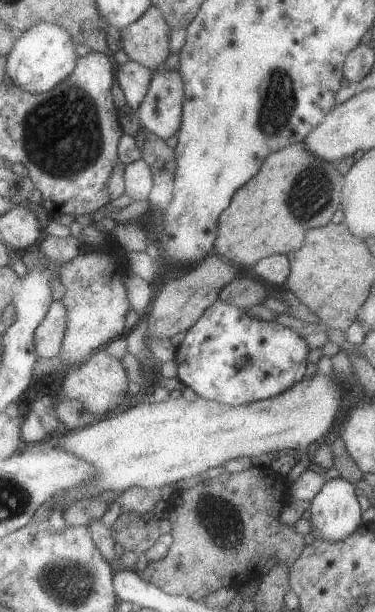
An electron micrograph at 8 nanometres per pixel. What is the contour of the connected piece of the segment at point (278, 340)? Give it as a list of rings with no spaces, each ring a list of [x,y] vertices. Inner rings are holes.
[[[216,299],[184,333],[182,343],[175,349],[173,361],[177,368],[176,378],[185,387],[190,388],[197,398],[230,406],[242,406],[278,396],[299,383],[306,371],[308,352],[304,339],[291,329],[274,321],[256,320],[248,311]]]

